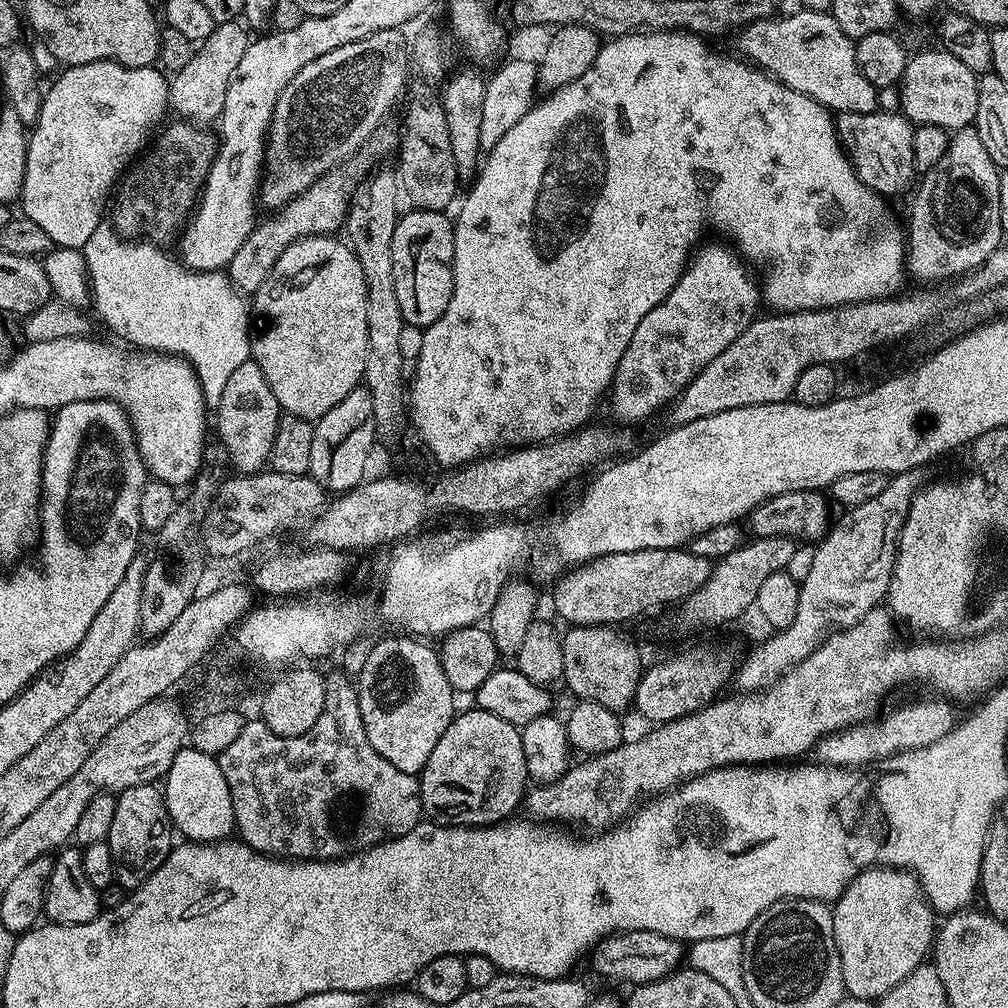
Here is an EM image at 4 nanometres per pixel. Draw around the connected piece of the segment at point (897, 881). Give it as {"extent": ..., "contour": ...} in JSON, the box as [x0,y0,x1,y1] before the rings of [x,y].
{"extent":[832,868,934,1001],"contour":[[[867,868],[864,872],[858,875],[848,883],[848,889],[844,891],[839,898],[834,902],[832,908],[832,921],[834,922],[834,942],[836,949],[840,955],[842,962],[842,978],[844,979],[844,991],[848,996],[857,996],[863,1000],[875,1001],[877,998],[884,996],[894,986],[898,986],[898,982],[902,982],[902,978],[910,975],[915,968],[920,967],[925,963],[927,954],[929,955],[930,949],[934,944],[934,924],[932,928],[932,919],[934,913],[932,905],[924,898],[923,892],[920,891],[920,883],[917,882],[916,877],[911,872],[902,868]]]}

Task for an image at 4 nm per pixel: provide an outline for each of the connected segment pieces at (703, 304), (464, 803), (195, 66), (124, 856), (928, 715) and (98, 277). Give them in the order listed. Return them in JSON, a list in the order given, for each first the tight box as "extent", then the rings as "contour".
[{"extent":[610,244,758,424],"contour":[[[708,244],[705,248],[697,247],[694,255],[681,271],[680,280],[670,290],[670,294],[642,322],[630,338],[626,350],[616,367],[612,379],[610,397],[612,412],[624,424],[640,424],[651,418],[655,412],[663,413],[672,401],[684,392],[684,387],[701,372],[706,365],[714,362],[738,334],[746,331],[754,319],[752,311],[758,304],[758,284],[752,281],[747,272],[745,261],[731,247],[723,248],[720,244]]]},{"extent":[418,707,529,828],"contour":[[[473,707],[472,712],[464,712],[453,715],[452,720],[448,724],[448,729],[442,734],[442,738],[438,738],[438,742],[434,746],[434,750],[430,750],[430,758],[426,762],[426,766],[418,773],[420,781],[420,802],[425,813],[428,812],[433,821],[439,822],[445,826],[459,826],[461,828],[482,828],[489,824],[498,824],[509,819],[508,816],[516,807],[521,807],[522,801],[526,796],[526,787],[529,783],[528,771],[526,770],[526,762],[524,751],[522,750],[522,742],[520,741],[521,729],[515,728],[512,724],[502,722],[500,718],[494,718],[492,714],[486,714],[481,708]]]},{"extent":[168,22,250,125],"contour":[[[229,22],[227,24],[217,24],[216,29],[210,34],[210,38],[206,38],[197,47],[200,49],[177,70],[176,77],[171,77],[168,86],[168,108],[171,111],[176,111],[182,119],[189,120],[189,122],[184,121],[189,125],[208,124],[211,120],[212,123],[219,121],[220,115],[222,114],[222,106],[226,102],[228,83],[234,74],[234,70],[238,70],[238,62],[242,62],[242,54],[246,54],[250,43],[250,36],[247,36],[247,34],[249,35],[239,23]]]},{"extent":[106,783,174,874],"contour":[[[155,783],[143,784],[124,789],[115,799],[113,818],[106,837],[113,861],[119,867],[121,864],[124,868],[133,868],[134,871],[140,872],[139,874],[153,872],[174,847],[161,789]]]},{"extent":[815,699,958,770],"contour":[[[932,699],[936,700],[916,700],[913,704],[890,709],[879,719],[873,718],[865,723],[844,728],[841,732],[830,733],[815,745],[815,759],[834,768],[860,770],[865,766],[875,765],[881,758],[895,756],[901,750],[929,748],[934,742],[938,742],[938,738],[952,731],[958,723],[958,716],[952,713],[953,705],[947,699]]]},{"extent":[84,235,250,406],"contour":[[[97,235],[84,245],[84,262],[88,267],[88,283],[92,304],[104,324],[140,350],[155,350],[183,358],[192,365],[204,392],[205,405],[214,406],[222,394],[222,386],[238,366],[250,359],[247,347],[240,348],[240,304],[227,275],[220,272],[194,272],[182,267],[175,259],[167,260],[156,252],[152,242],[137,242],[119,235]]]}]

